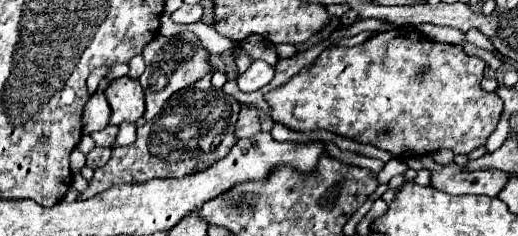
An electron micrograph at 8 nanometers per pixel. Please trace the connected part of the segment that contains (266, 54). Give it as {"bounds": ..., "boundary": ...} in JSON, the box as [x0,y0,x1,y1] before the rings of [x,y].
{"bounds":[241,35,279,65],"boundary":[[[249,35],[247,39],[245,39],[241,43],[241,47],[243,47],[243,51],[251,57],[251,59],[263,59],[263,61],[267,61],[269,65],[277,65],[277,61],[279,61],[279,55],[277,55],[277,51],[275,51],[275,45],[271,43],[271,41],[267,41],[267,39],[263,39],[261,35]]]}

